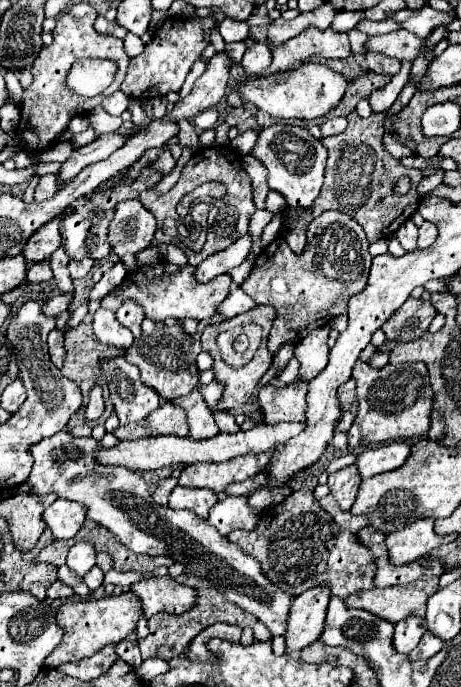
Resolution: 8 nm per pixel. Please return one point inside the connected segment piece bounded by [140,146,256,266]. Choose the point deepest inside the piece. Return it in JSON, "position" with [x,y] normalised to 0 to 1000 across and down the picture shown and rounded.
{"position":[505,307]}

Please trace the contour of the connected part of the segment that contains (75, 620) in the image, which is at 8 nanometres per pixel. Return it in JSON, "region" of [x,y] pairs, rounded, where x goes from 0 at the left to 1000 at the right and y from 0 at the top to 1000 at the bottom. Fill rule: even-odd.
{"region":[[[269,862],[260,868],[230,868],[217,873],[182,873],[182,876],[143,876],[126,885],[121,902],[139,917],[139,932],[117,949],[104,955],[100,969],[130,969],[156,961],[174,961],[200,955],[217,943],[269,932],[282,920],[295,917],[295,905],[308,894],[308,879],[291,862]]]}

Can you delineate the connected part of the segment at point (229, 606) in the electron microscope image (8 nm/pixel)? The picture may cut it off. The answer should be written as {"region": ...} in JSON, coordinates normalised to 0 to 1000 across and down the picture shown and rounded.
{"region":[[[399,836],[386,844],[399,847],[399,850],[408,850],[408,853],[416,853],[425,859],[430,873],[425,873],[425,879],[408,891],[399,891],[390,897],[382,897],[382,894],[334,894],[321,902],[325,923],[317,929],[299,932],[299,940],[304,940],[304,949],[308,949],[308,958],[312,961],[321,961],[321,958],[369,961],[369,958],[386,955],[390,949],[399,949],[399,943],[408,943],[408,937],[421,932],[421,926],[438,914],[447,914],[456,908],[469,908],[469,905],[495,905],[495,908],[512,908],[521,914],[547,914],[551,917],[551,932],[586,932],[590,929],[586,917],[573,908],[564,908],[551,897],[538,897],[534,891],[525,891],[521,885],[512,885],[512,879],[486,873],[486,868],[451,844],[421,841],[421,838],[408,838],[408,836]]]}

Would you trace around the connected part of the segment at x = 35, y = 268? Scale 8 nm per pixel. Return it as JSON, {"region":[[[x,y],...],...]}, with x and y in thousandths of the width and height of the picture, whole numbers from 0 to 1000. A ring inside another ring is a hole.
{"region":[[[104,378],[82,381],[82,384],[69,384],[65,393],[61,393],[56,408],[61,408],[61,410],[69,410],[69,408],[78,408],[78,410],[113,408],[113,393],[108,393],[108,387],[104,387]]]}

